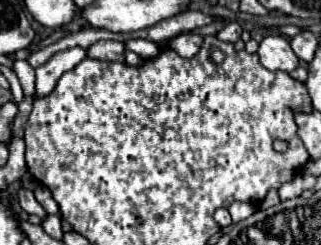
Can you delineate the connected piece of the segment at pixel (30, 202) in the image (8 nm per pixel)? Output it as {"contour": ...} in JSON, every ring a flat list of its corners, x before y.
{"contour":[[22,186,22,188,18,190,16,198,18,198,18,204,20,204,20,208,22,208,24,212,34,214,34,216,42,218,42,206,36,202,36,198,34,198,32,190,28,190,28,188,24,188,24,186]]}

